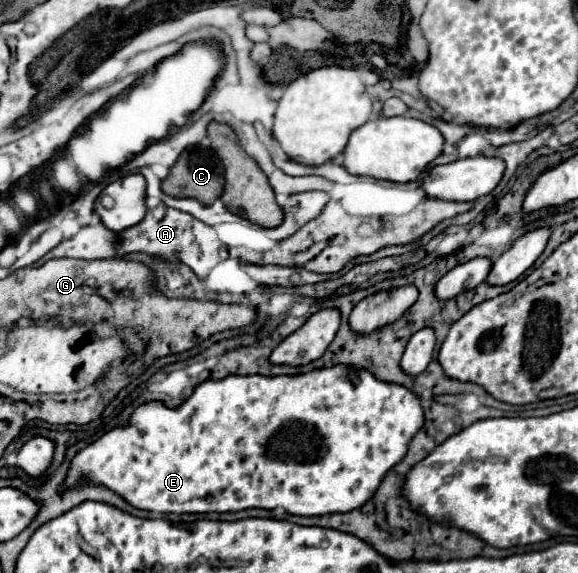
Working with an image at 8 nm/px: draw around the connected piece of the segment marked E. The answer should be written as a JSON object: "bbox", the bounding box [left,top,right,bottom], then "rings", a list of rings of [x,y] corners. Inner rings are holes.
{"bbox":[60,364,424,516],"rings":[[[336,364],[330,368],[312,370],[312,372],[298,374],[298,376],[272,376],[272,378],[260,376],[260,374],[254,374],[254,376],[230,374],[222,380],[206,380],[206,382],[198,384],[194,388],[194,392],[176,408],[168,408],[164,402],[158,402],[158,400],[140,404],[132,412],[126,426],[112,428],[110,432],[106,432],[104,436],[100,436],[96,442],[88,444],[86,448],[82,448],[72,458],[66,480],[60,486],[60,492],[78,486],[78,482],[100,484],[100,486],[106,486],[108,490],[116,492],[118,496],[122,496],[134,508],[162,512],[162,514],[168,514],[168,512],[176,512],[176,514],[182,514],[182,512],[238,512],[244,508],[272,510],[278,506],[282,506],[286,512],[296,514],[296,516],[324,516],[324,514],[334,514],[334,512],[352,512],[352,510],[364,506],[374,496],[380,482],[388,474],[388,470],[392,466],[396,466],[406,456],[410,440],[414,438],[414,434],[422,426],[424,426],[424,412],[422,412],[418,396],[402,384],[378,380],[366,368],[358,370],[354,366]]]}

